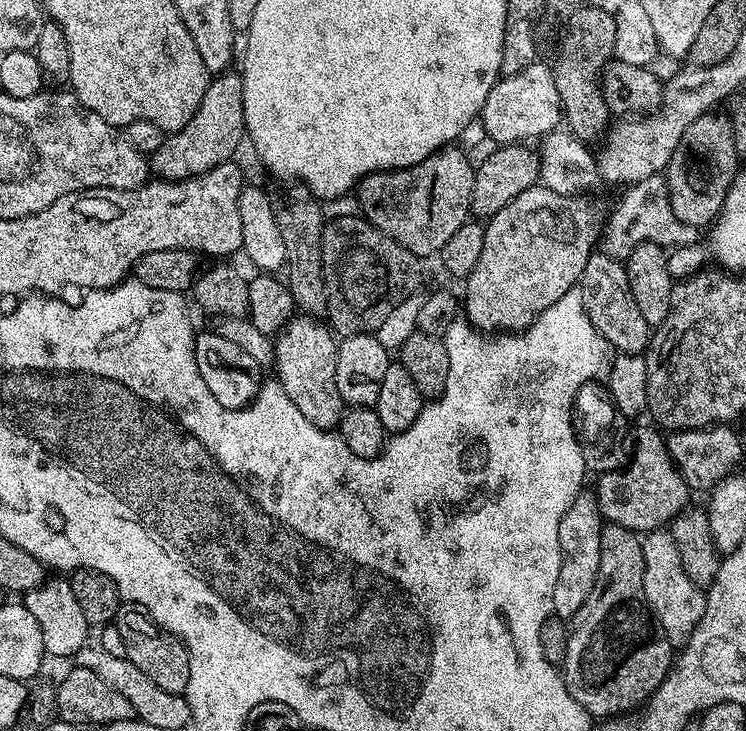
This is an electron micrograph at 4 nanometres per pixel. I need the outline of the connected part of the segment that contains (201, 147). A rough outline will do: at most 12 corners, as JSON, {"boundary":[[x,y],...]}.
{"boundary":[[215,75],[150,154],[163,181],[229,163],[245,139],[241,75]]}

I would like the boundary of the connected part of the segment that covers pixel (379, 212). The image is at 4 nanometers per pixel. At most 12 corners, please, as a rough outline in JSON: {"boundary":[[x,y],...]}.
{"boundary":[[460,146],[354,189],[365,220],[417,258],[469,223]]}

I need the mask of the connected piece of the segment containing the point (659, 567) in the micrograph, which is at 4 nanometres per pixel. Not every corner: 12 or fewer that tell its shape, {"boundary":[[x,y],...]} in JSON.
{"boundary":[[671,531],[643,537],[642,590],[673,646],[687,644],[706,592],[686,578]]}

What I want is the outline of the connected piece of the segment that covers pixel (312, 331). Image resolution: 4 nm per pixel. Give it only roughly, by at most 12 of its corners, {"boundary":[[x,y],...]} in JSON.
{"boundary":[[293,315],[274,340],[275,379],[305,424],[335,429],[337,337]]}

